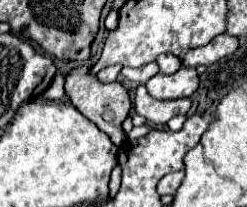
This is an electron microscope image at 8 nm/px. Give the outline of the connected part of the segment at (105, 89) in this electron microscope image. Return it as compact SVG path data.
M84 64L84 66L78 66L68 72L66 86L64 86L66 96L86 118L90 118L102 132L106 132L116 146L122 146L124 138L126 138L124 130L122 130L122 122L128 116L130 106L132 106L130 98L128 98L128 90L122 86L122 82L110 82L110 84L100 82L94 74L90 74L90 68L92 68L92 64Z

